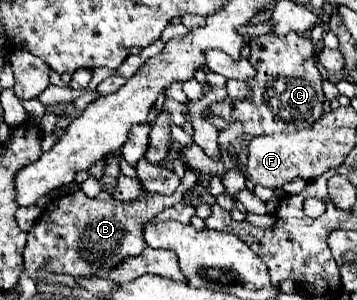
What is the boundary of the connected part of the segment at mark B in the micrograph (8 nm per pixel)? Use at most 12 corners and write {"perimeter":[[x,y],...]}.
{"perimeter":[[77,190],[51,200],[27,234],[27,274],[89,278],[145,248],[143,226],[173,196],[119,202]]}

